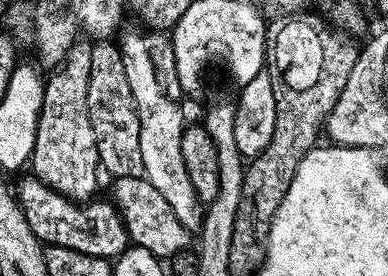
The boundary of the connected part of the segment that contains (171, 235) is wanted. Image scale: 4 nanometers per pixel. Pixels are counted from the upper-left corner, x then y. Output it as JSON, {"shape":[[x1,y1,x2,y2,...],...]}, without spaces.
{"shape":[[116,177,109,197,122,218,128,238,134,244,145,247,154,257,168,259,167,257,177,256,190,241,193,241,192,234,188,233,185,227,181,227,181,219,173,215,169,203,165,203,165,198,157,192,157,187,153,187,146,177]]}

